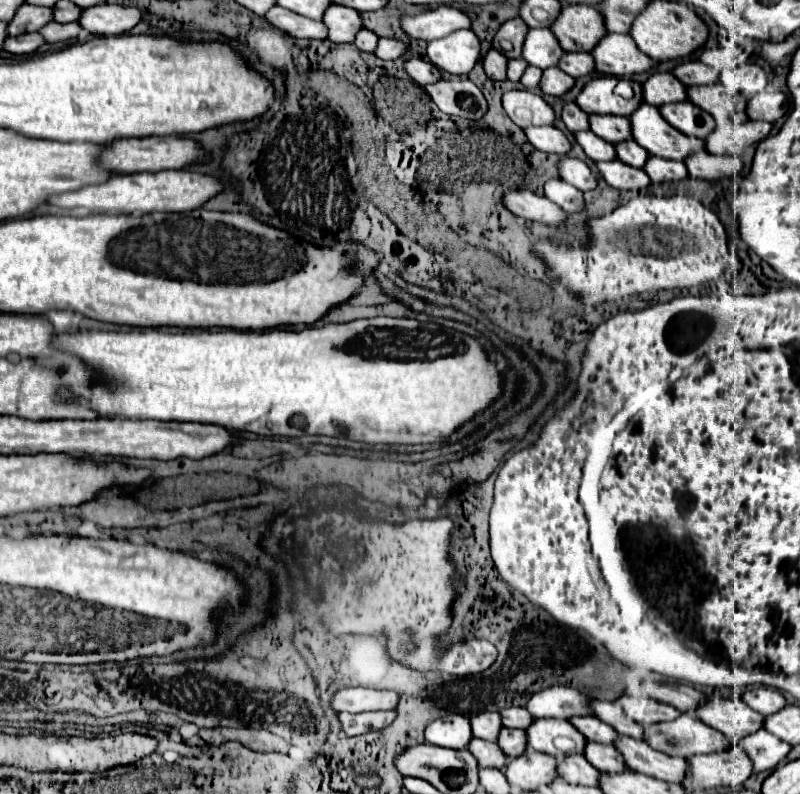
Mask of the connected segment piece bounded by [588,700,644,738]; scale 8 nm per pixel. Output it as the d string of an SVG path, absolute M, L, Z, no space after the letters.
M590 700L590 710L596 718L600 718L602 722L606 722L608 726L612 726L618 734L624 736L632 736L632 738L642 738L642 726L638 722L632 722L630 718L624 716L620 702L608 702L608 700Z

